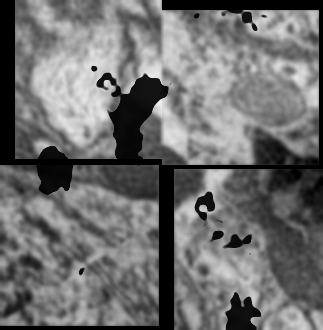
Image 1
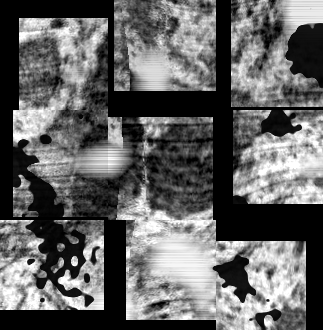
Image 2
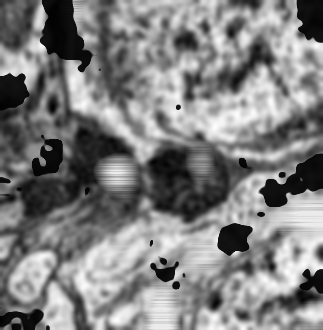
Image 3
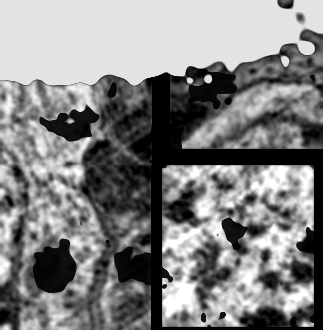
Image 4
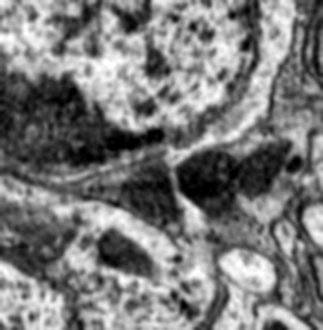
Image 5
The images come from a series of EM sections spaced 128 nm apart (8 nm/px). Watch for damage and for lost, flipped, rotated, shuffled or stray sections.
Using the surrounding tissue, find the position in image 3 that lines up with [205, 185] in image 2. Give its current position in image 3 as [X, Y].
[214, 187]

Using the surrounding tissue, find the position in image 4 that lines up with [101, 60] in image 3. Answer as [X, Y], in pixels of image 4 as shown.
[282, 130]

